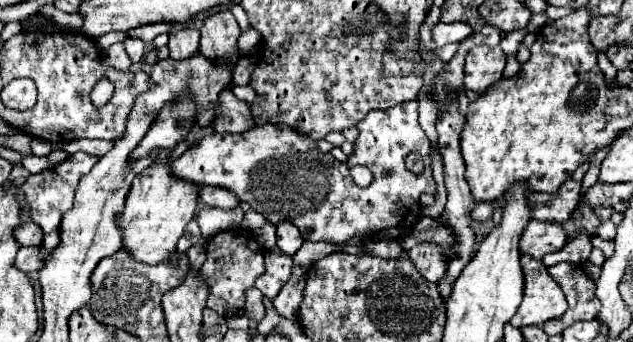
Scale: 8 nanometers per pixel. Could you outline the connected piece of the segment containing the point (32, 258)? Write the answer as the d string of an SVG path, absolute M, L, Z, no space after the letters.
M22 247L16 255L16 267L22 267L26 273L38 273L48 257L50 253L42 251L40 247Z

